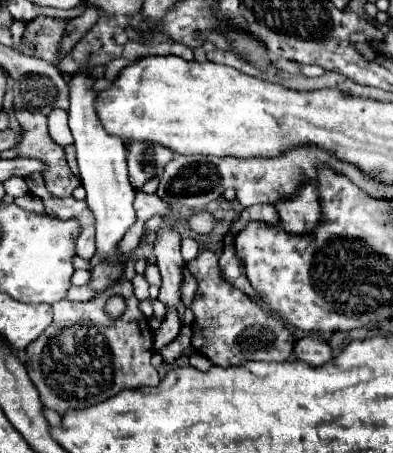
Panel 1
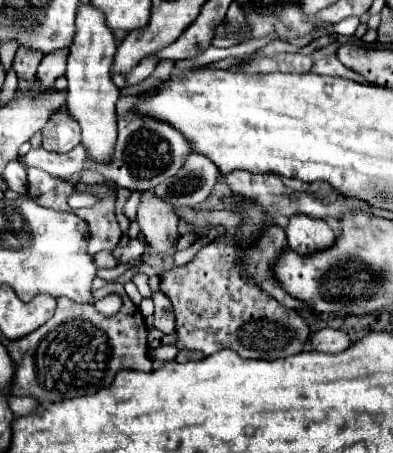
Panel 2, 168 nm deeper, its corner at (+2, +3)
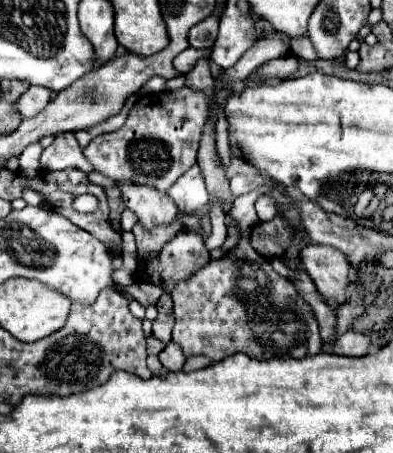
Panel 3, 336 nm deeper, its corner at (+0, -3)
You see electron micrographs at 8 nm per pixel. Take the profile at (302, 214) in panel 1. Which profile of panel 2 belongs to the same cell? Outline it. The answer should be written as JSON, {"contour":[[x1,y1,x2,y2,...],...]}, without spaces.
{"contour":[[296,213,290,217,290,223,286,227,286,237,288,237,288,247,292,247,302,255,308,255,330,247,336,235,324,219,314,219]]}

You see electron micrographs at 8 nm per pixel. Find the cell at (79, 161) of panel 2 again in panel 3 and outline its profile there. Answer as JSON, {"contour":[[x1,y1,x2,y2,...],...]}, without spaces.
{"contour":[[188,87,140,97,124,127,92,139,86,147,86,159,90,159,96,171,114,181,132,179,136,183,154,185,158,191,166,191,196,163,198,141,208,121,210,105,212,101,204,93,192,93]]}

